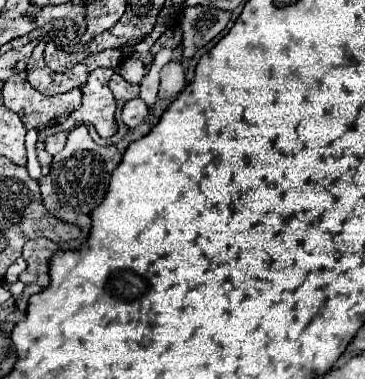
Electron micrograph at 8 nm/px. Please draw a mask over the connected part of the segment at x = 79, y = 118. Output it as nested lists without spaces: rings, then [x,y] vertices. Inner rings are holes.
[[[96,68],[90,76],[88,82],[84,84],[84,100],[79,109],[61,123],[40,130],[38,142],[36,142],[36,152],[38,152],[38,162],[42,166],[42,174],[48,174],[52,156],[44,150],[44,138],[46,135],[56,134],[62,131],[70,131],[77,124],[94,124],[98,134],[102,138],[110,138],[116,132],[116,100],[108,88],[108,80],[114,74],[112,68]]]

